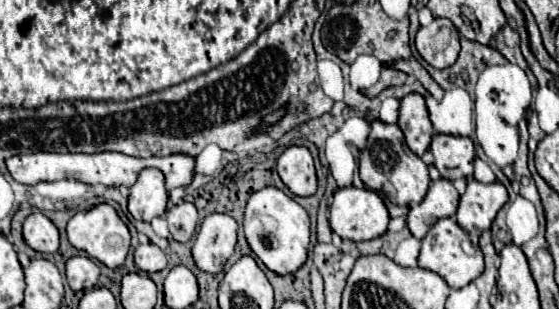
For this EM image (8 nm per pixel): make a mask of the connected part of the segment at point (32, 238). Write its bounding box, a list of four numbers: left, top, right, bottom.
[23,211,59,253]

